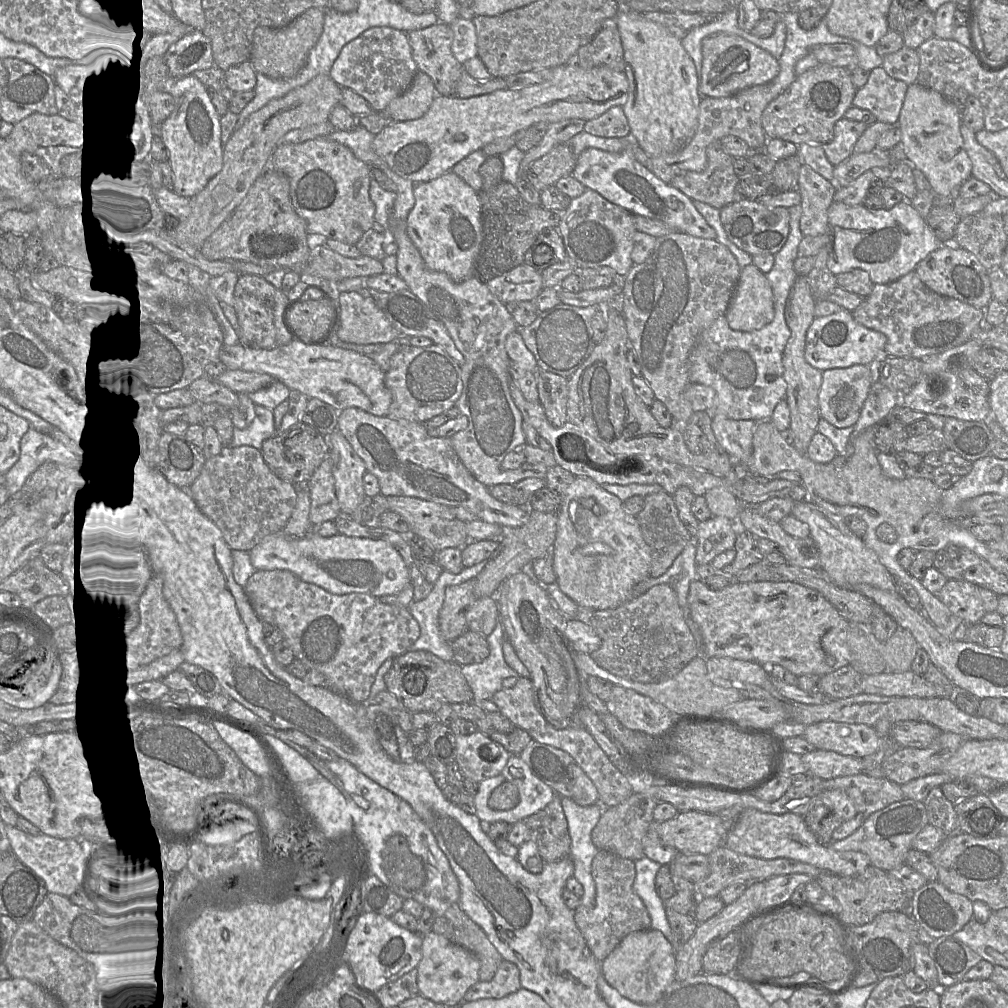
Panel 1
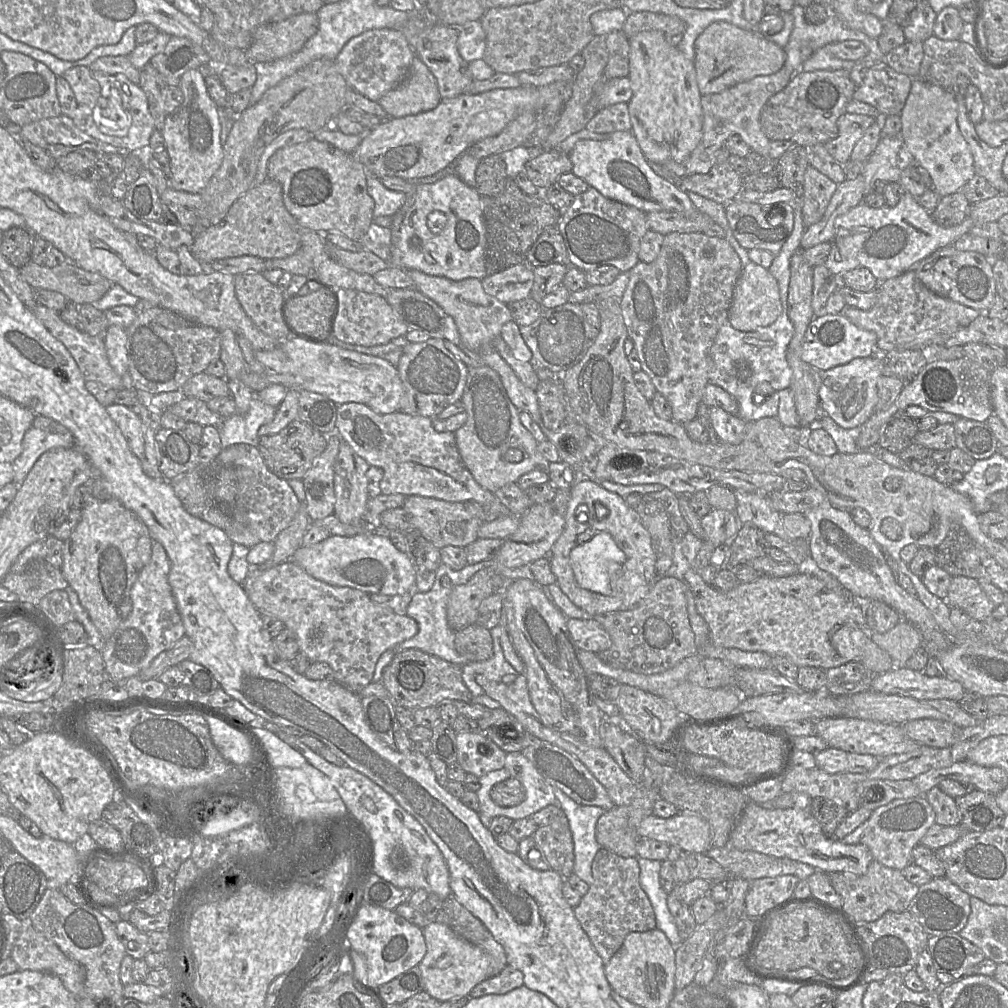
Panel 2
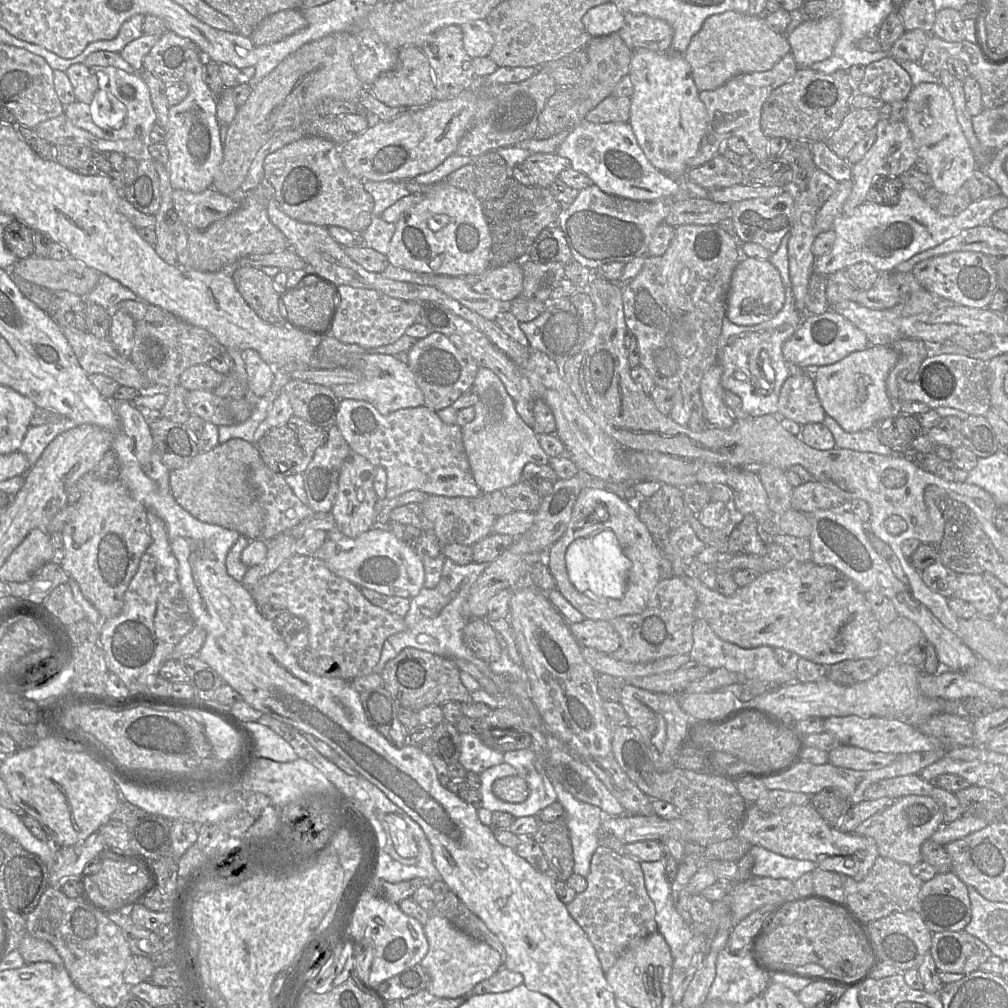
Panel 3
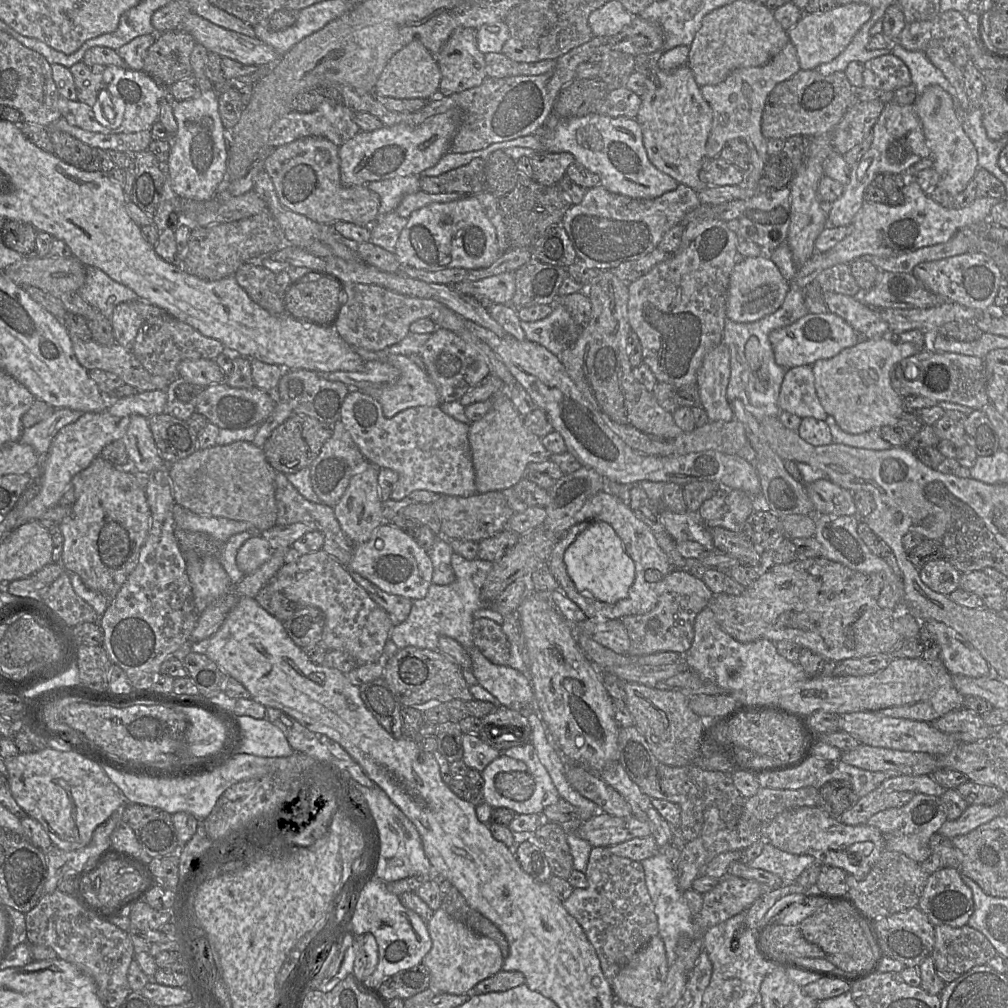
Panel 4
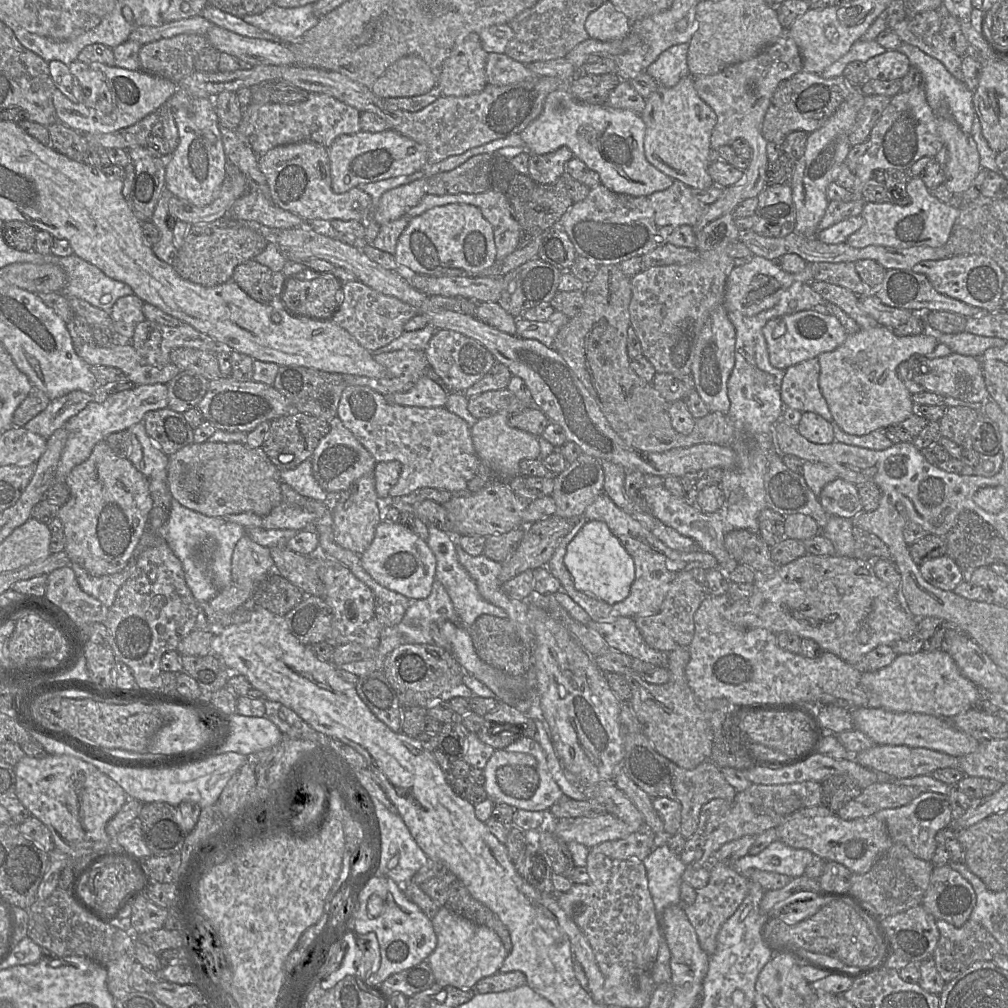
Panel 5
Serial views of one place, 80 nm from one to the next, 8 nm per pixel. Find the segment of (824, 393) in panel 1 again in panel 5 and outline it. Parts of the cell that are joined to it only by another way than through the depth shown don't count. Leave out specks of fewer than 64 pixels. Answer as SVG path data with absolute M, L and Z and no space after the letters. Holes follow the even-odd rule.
M877 325L848 334L845 341L817 358L820 365L818 384L833 420L848 434L861 436L898 424L914 413L912 394L897 375L900 363L912 355L934 351L939 344L934 332L914 336L896 336L885 326Z

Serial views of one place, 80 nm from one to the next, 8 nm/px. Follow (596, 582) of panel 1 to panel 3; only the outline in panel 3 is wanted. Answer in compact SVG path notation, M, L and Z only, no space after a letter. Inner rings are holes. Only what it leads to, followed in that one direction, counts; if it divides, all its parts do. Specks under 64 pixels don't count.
M594 480L594 483L580 492L572 509L567 530L549 547L545 553L545 560L555 579L556 588L585 618L610 621L618 616L641 613L646 608L651 592L661 579L659 564L662 552L646 525L640 520L634 504L606 489L603 484L600 480ZM605 529L610 529L615 533L622 551L632 563L625 591L620 598L597 597L591 591L581 593L575 588L567 573L568 546L578 538L589 537Z

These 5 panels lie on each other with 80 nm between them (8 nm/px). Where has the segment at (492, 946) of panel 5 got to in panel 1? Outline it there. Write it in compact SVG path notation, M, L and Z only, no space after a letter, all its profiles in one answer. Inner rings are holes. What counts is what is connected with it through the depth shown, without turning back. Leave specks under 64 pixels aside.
M433 931L423 935L422 958L416 969L420 995L436 1003L457 1004L463 1000L468 989L480 981L478 958L472 952Z

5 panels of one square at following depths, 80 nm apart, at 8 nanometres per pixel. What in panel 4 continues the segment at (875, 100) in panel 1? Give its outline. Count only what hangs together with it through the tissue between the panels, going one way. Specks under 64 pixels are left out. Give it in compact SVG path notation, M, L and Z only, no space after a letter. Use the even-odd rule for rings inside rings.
M888 54L864 63L863 86L884 91L897 91L912 84L911 74L905 63Z

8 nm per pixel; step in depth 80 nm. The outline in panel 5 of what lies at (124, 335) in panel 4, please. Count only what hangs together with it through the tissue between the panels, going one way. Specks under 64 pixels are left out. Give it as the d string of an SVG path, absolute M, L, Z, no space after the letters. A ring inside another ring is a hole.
M135 294L117 299L111 310L112 330L120 341L131 342L135 327L145 320L144 302Z

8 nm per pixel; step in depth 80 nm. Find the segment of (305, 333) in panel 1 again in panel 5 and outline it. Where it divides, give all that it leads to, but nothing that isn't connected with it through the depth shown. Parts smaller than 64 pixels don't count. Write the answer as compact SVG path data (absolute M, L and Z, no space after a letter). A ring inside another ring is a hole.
M322 275L310 280L290 277L282 300L295 314L322 321L330 320L337 307L340 283L333 275Z

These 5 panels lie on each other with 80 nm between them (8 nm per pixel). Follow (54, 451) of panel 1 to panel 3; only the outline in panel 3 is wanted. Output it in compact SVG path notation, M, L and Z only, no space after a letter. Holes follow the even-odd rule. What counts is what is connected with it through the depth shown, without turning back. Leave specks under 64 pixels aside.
M62 417L53 423L29 427L19 451L26 455L30 465L33 466L52 440L75 426L77 424L73 420Z

